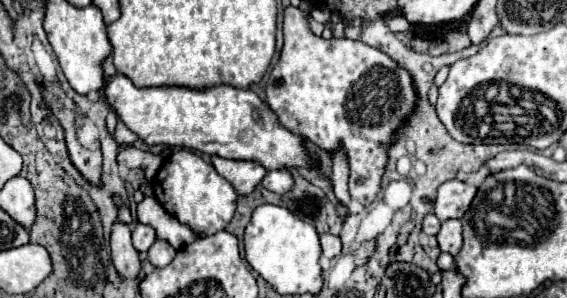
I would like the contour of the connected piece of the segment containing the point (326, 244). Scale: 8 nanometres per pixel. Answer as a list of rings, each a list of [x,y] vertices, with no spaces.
[[[320,234],[320,244],[322,244],[322,254],[326,258],[336,258],[342,250],[342,242],[338,236],[332,234]]]

